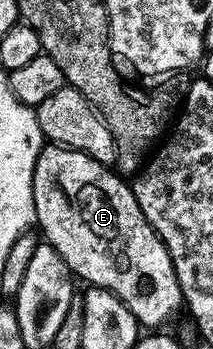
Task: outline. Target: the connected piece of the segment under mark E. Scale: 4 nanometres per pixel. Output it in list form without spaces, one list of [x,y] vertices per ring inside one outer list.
[[[46,145],[40,151],[36,164],[34,165],[34,205],[36,206],[36,223],[38,227],[44,230],[43,238],[53,247],[62,257],[62,261],[66,261],[69,271],[77,280],[85,279],[85,284],[101,287],[110,293],[114,293],[126,305],[126,309],[130,309],[130,313],[134,313],[136,322],[144,329],[160,329],[164,322],[175,313],[181,310],[182,296],[180,294],[180,286],[178,285],[178,277],[174,273],[174,265],[170,253],[166,249],[166,245],[158,237],[158,233],[146,221],[146,217],[142,213],[142,209],[138,205],[135,193],[132,192],[131,186],[111,166],[94,161],[94,157],[86,157],[86,153],[75,151],[69,147],[57,147],[55,145]]]

